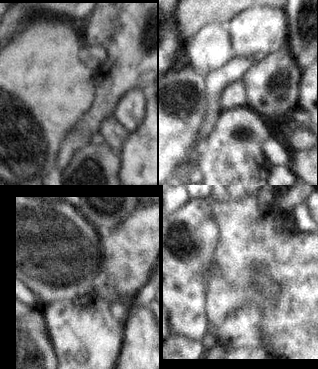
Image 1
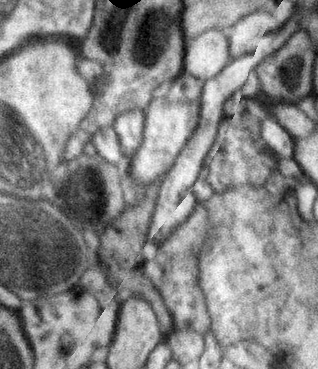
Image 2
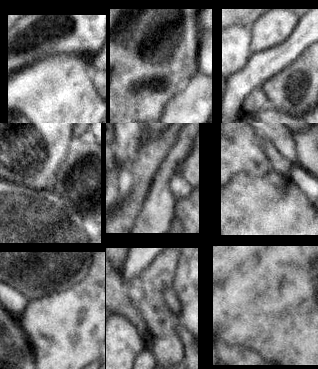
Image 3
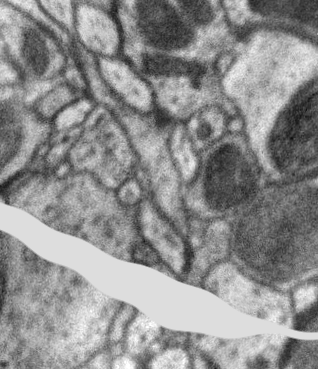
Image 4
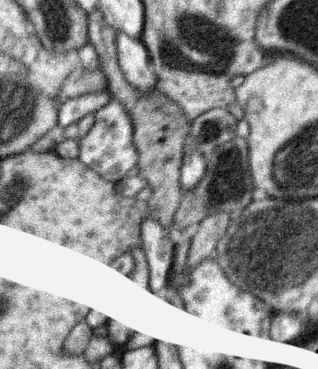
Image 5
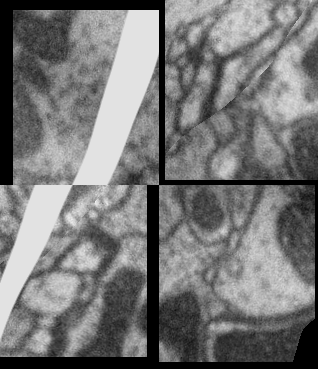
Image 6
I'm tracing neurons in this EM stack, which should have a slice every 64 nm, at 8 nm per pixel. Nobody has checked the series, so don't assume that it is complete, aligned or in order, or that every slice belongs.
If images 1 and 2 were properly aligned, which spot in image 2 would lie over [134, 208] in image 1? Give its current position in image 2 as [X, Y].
[113, 206]

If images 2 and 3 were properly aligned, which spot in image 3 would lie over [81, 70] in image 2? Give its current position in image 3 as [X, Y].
[94, 75]

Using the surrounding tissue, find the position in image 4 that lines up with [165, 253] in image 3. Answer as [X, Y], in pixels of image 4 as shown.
[141, 241]

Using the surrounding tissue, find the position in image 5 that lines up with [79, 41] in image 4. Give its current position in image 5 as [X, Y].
[106, 23]

